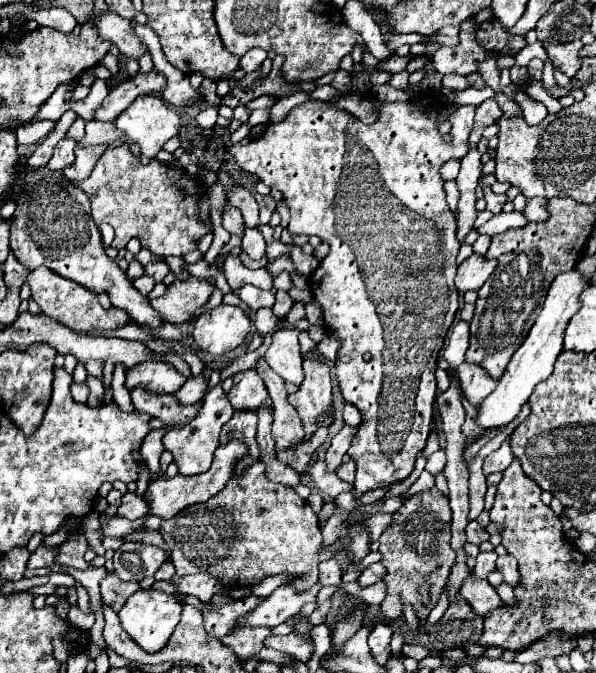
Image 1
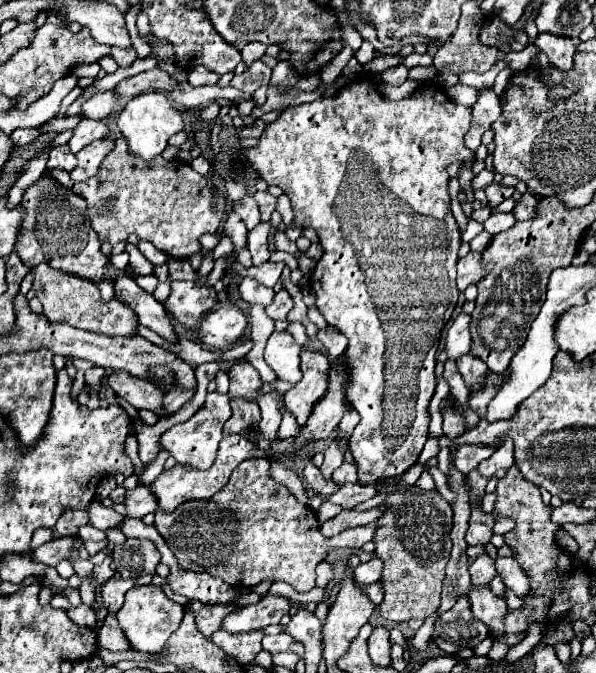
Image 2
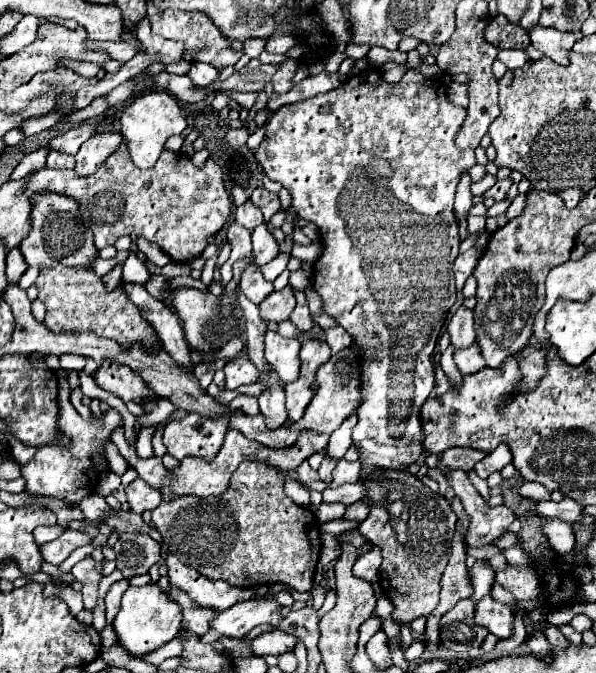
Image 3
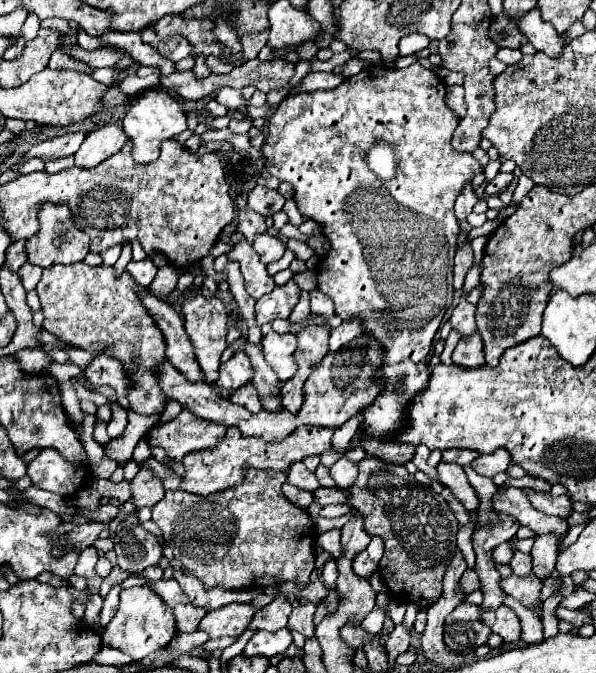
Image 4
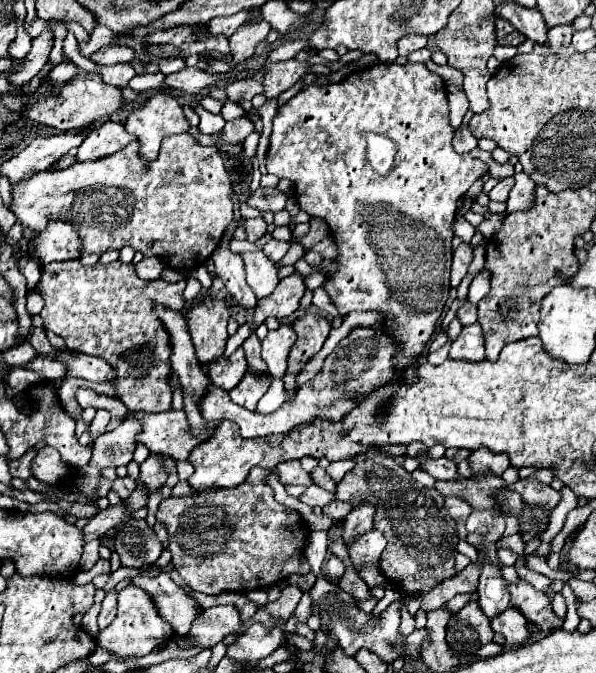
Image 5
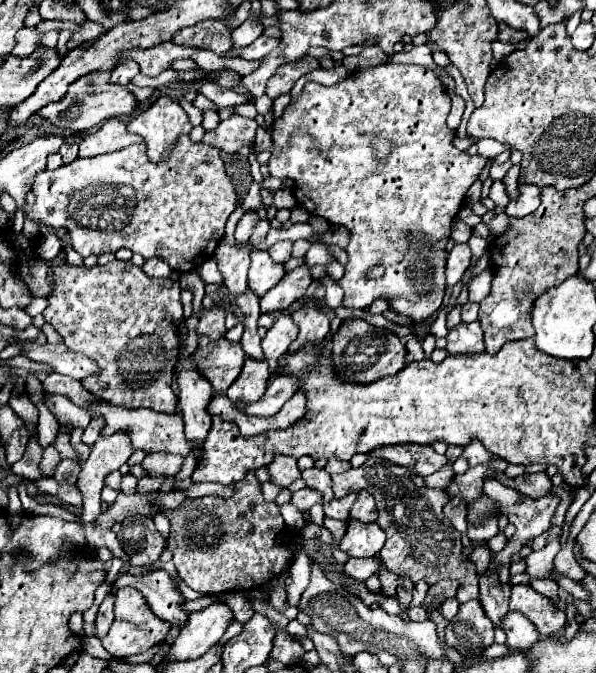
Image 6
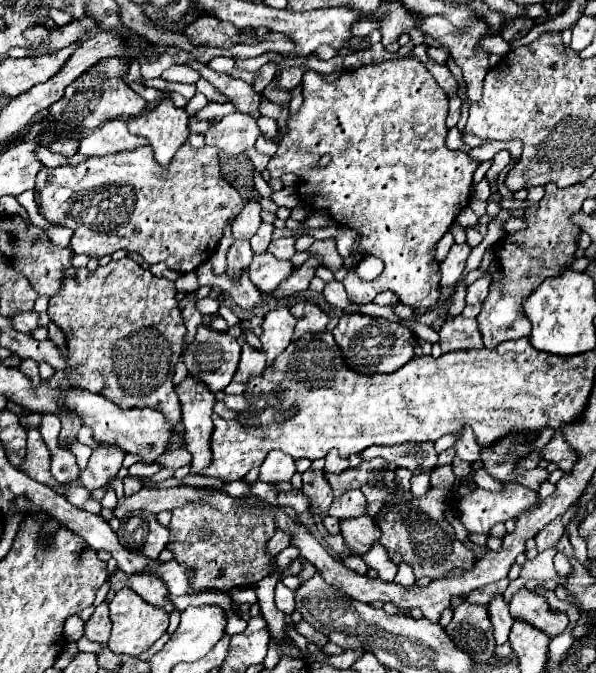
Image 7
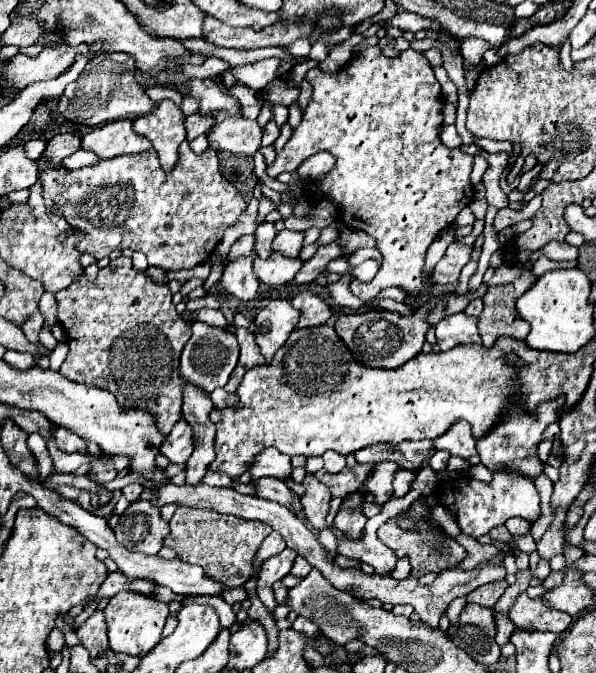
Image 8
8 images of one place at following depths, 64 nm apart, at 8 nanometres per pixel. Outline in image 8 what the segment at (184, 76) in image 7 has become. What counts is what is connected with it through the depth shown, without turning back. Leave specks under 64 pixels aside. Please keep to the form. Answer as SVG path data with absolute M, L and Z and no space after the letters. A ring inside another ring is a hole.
M208 58L202 66L184 66L186 78L216 78L222 72L226 72L226 68L232 68L228 62L220 60L220 58ZM268 58L268 60L254 62L254 64L234 66L234 76L236 76L236 80L244 82L252 90L262 90L268 82L272 82L276 78L278 68L280 68L280 60Z

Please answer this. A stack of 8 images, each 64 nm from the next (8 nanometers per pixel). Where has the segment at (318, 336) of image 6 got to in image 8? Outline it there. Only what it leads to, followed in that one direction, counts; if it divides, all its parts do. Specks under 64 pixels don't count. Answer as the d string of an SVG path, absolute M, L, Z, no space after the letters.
M302 288L296 296L292 296L290 302L292 302L294 308L298 308L302 312L298 328L326 324L326 320L332 316L332 310L324 302L324 298L314 294L314 292L310 292L310 290L306 290L306 288Z

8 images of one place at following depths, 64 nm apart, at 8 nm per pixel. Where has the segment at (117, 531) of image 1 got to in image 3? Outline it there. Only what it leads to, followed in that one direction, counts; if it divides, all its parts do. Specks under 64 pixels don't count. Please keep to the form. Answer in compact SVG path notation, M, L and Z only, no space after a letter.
M90 492L88 496L84 496L84 502L78 504L82 508L86 520L94 520L94 522L102 520L104 516L108 516L112 512L110 506L104 502L104 498L96 498L96 496L98 496L96 492Z

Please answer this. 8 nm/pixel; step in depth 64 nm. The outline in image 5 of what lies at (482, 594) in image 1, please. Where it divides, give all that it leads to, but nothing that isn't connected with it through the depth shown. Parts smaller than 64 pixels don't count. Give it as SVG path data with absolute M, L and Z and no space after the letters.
M508 608L500 616L492 618L492 630L504 634L506 644L510 648L516 648L520 644L528 644L532 638L530 628L528 628L528 620L516 608Z

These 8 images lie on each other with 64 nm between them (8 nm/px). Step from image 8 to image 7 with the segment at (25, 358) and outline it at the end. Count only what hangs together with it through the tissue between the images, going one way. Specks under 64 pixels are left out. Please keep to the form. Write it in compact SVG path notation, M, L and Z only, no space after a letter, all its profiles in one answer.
M23 359L19 369L24 372L24 374L26 374L30 380L32 380L32 386L34 386L34 388L38 388L41 380L38 375L38 363L32 359Z

